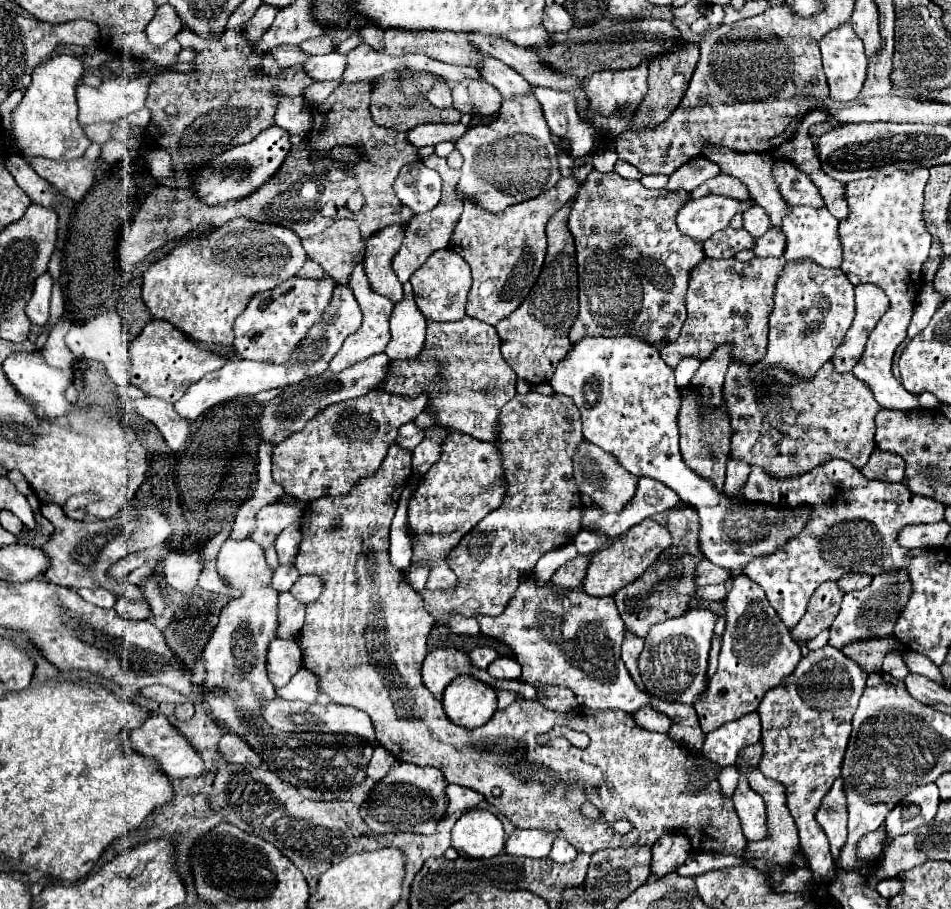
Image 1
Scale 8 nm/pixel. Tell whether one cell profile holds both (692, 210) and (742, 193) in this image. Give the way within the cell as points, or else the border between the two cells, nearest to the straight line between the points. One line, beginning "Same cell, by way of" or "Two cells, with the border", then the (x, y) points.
Two cells, with the border (690, 198), (697, 200), (707, 197), (707, 195), (725, 196), (731, 199), (738, 199), (739, 201), (750, 198)

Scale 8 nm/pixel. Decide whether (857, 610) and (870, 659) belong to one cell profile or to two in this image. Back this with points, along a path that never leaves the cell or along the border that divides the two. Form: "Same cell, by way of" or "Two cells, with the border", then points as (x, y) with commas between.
Two cells, with the border (841, 650), (844, 646), (847, 646), (849, 643), (854, 643), (856, 640), (885, 637), (889, 638), (890, 636), (893, 636)

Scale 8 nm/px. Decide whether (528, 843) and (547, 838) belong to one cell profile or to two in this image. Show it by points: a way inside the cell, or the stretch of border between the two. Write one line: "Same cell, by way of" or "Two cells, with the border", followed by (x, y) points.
Same cell, by way of (537, 838)

